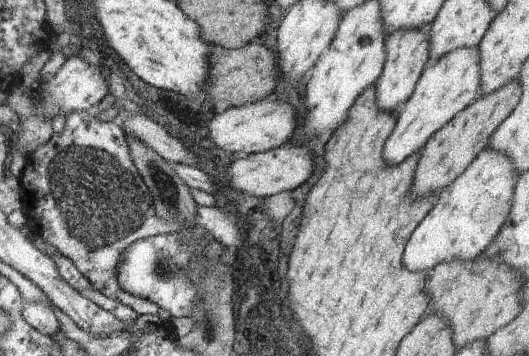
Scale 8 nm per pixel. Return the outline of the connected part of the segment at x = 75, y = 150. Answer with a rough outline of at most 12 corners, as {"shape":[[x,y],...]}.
{"shape":[[66,117],[27,157],[28,226],[94,290],[119,285],[158,217],[118,120]]}

